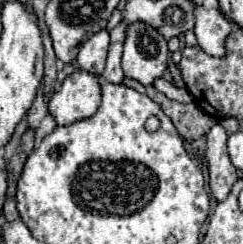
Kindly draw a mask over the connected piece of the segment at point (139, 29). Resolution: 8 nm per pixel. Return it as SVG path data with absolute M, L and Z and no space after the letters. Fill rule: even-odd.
M132 22L126 28L122 68L126 78L136 78L144 86L164 74L168 66L168 46L156 28L144 22Z

